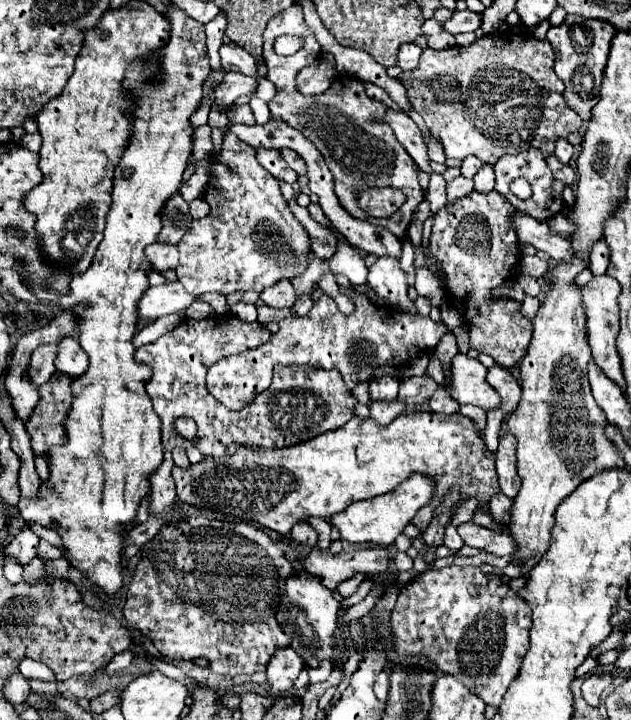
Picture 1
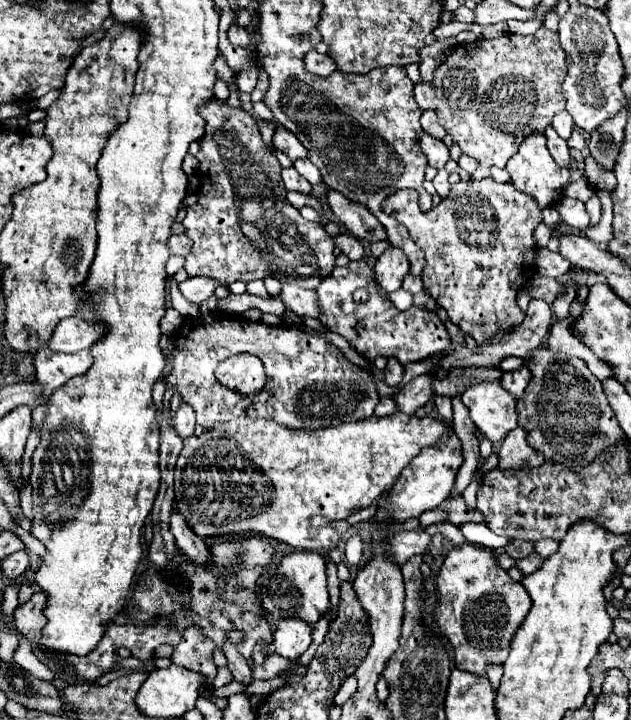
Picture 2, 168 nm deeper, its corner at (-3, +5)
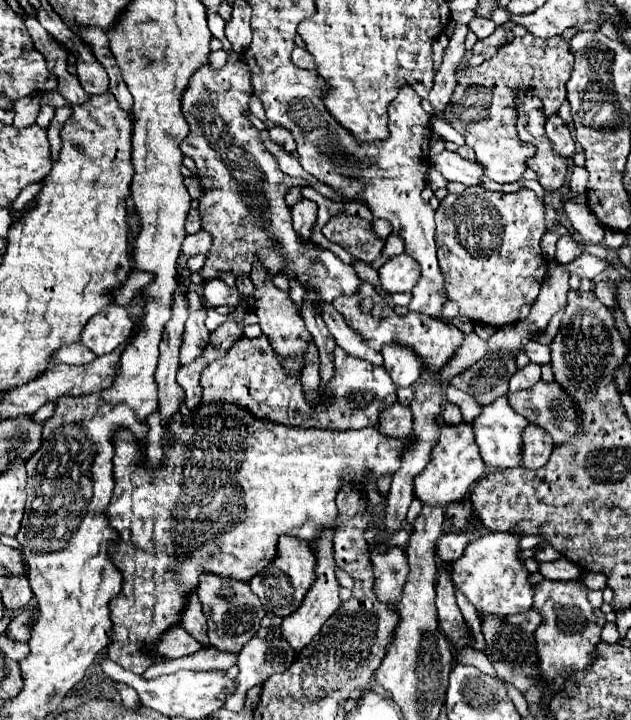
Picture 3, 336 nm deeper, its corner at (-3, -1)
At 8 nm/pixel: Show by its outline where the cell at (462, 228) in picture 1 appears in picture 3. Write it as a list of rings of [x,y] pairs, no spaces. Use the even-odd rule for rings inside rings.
[[[476,186],[466,188],[462,194],[448,194],[436,210],[436,244],[438,262],[446,278],[448,296],[460,306],[460,314],[490,326],[504,326],[516,322],[520,318],[520,308],[536,302],[548,270],[540,250],[540,238],[544,232],[544,202],[532,190],[504,194]]]

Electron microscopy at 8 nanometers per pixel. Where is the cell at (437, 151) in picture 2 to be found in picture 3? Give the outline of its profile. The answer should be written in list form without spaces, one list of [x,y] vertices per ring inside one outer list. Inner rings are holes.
[[[444,150],[442,154],[436,154],[430,160],[432,160],[432,166],[450,182],[460,182],[464,186],[480,186],[484,178],[482,164],[466,160],[456,152]]]

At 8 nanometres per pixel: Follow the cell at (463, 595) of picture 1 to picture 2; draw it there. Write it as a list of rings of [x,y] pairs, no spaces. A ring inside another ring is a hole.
[[[472,544],[452,548],[434,576],[434,590],[440,594],[438,604],[434,604],[434,620],[456,652],[456,668],[470,674],[486,674],[490,664],[504,664],[512,638],[532,608],[532,598],[520,582],[514,582],[506,570],[496,564],[494,552],[474,548]]]

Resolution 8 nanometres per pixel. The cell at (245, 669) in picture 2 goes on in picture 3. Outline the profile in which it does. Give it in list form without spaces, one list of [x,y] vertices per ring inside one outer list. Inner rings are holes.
[[[206,576],[200,580],[200,586],[196,590],[204,616],[208,620],[208,638],[210,644],[216,648],[228,648],[230,652],[240,652],[240,648],[256,636],[256,630],[260,628],[262,618],[266,616],[264,606],[260,604],[260,598],[250,592],[250,586],[238,580],[228,580],[222,576]]]

